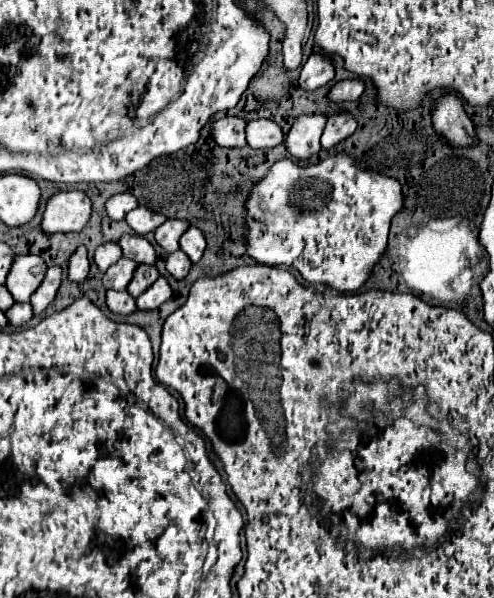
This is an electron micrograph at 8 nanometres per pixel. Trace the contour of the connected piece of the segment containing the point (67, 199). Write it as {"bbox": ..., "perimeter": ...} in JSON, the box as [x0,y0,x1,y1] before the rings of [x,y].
{"bbox":[43,190,91,232],"perimeter":[[[77,190],[53,194],[43,212],[43,232],[79,232],[89,222],[91,200]]]}

